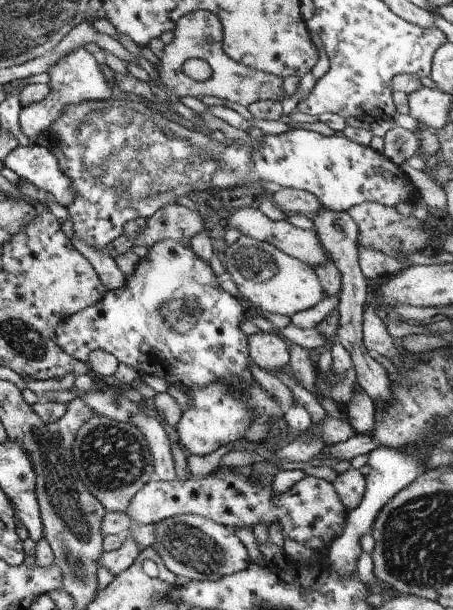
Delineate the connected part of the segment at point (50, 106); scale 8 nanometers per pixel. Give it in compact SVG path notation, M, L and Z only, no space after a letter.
M83 46L68 51L59 58L48 70L47 82L50 90L42 100L34 104L22 107L19 110L18 124L22 134L31 142L44 130L62 116L65 106L77 105L86 101L103 101L110 99L110 88L98 69L100 58L88 51Z

